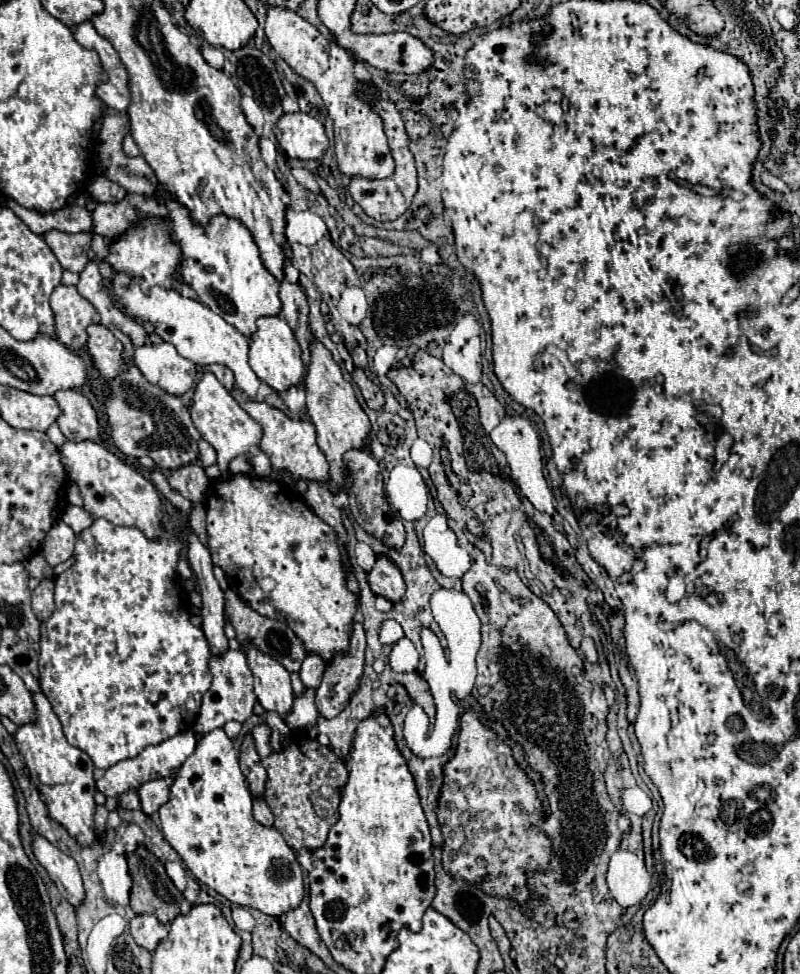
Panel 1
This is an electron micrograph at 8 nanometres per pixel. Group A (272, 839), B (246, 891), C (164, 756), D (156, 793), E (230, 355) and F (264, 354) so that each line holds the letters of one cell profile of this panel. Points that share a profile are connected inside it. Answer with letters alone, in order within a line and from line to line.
A B
C
D
E
F

